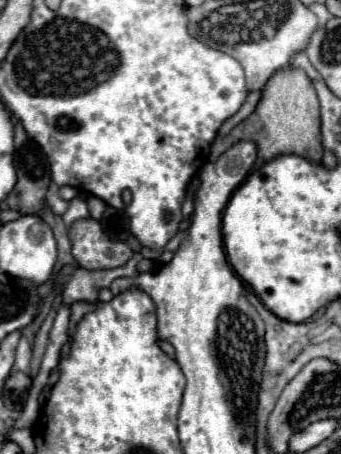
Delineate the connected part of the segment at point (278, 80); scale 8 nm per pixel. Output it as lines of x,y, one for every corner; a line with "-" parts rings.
302,69
276,71
262,89
262,99
256,111
246,119
246,123
242,121
240,125
236,125
230,135
216,137
208,161
216,161
238,139
250,139
258,143
258,163
266,163
276,155
300,155
310,163
320,163
322,161
320,105
308,75

